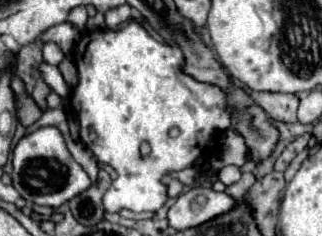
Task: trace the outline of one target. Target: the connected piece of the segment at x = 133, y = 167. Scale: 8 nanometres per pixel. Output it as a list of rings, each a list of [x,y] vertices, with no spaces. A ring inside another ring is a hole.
[[[127,23],[121,29],[95,29],[87,31],[77,47],[73,49],[73,59],[77,65],[77,85],[71,92],[70,104],[79,120],[79,133],[87,133],[87,149],[95,153],[99,163],[111,165],[119,177],[113,181],[103,197],[103,207],[109,213],[119,213],[121,209],[131,209],[135,213],[159,211],[167,201],[167,189],[163,185],[163,175],[169,171],[181,171],[191,167],[197,157],[209,153],[215,147],[213,133],[217,129],[229,129],[231,117],[225,109],[225,99],[219,87],[207,87],[205,83],[195,83],[183,73],[183,53],[179,47],[163,45],[155,41],[145,27],[139,23]],[[171,129],[179,129],[177,137],[171,137]],[[141,143],[151,145],[151,153],[141,157]]]

